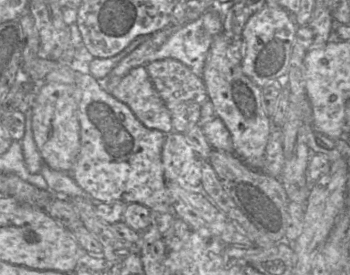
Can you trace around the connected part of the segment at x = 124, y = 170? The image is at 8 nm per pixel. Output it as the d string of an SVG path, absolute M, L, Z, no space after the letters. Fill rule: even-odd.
M74 70L74 85L80 90L78 119L80 123L80 151L70 172L76 183L93 200L104 203L121 201L125 205L140 203L150 210L172 212L172 205L164 177L162 150L166 134L144 126L125 103L117 100L90 74Z

